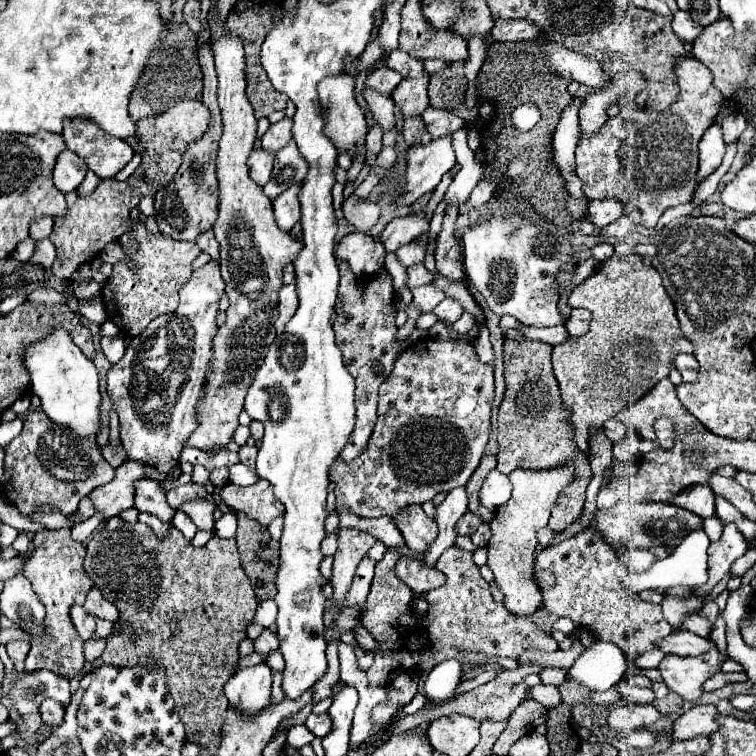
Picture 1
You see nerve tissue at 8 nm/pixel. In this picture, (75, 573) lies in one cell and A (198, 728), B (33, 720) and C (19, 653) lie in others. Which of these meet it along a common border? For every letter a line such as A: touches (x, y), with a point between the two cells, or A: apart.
A: touches (84, 569)
B: touches (51, 671)
C: touches (27, 653)

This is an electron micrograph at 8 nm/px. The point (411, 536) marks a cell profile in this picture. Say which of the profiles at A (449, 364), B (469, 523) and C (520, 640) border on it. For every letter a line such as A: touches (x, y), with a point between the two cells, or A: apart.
A: touches (405, 509)
B: apart
C: touches (435, 537)

